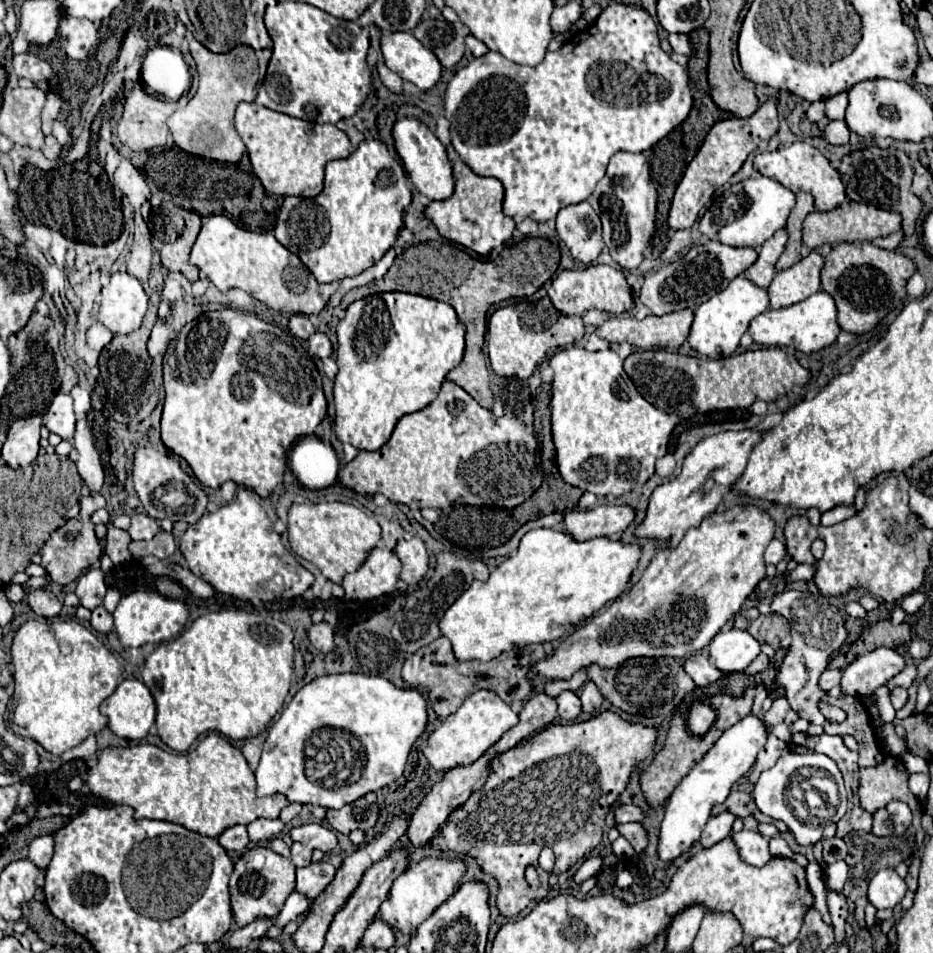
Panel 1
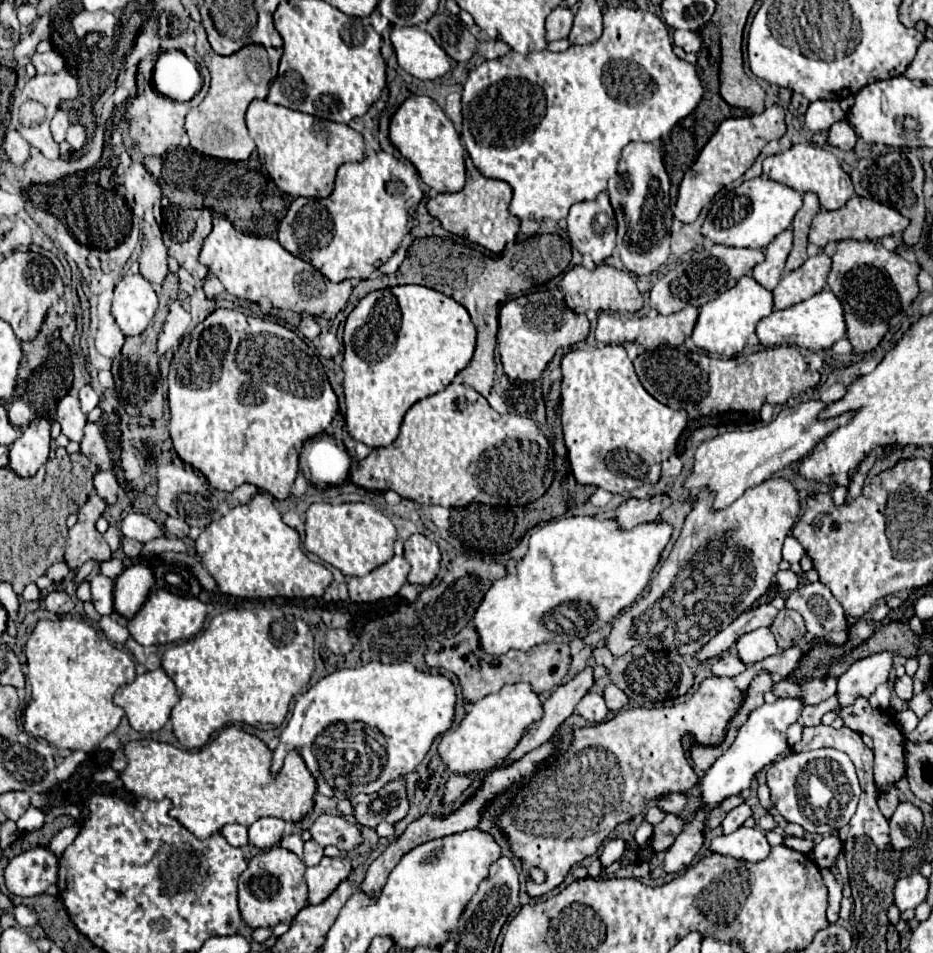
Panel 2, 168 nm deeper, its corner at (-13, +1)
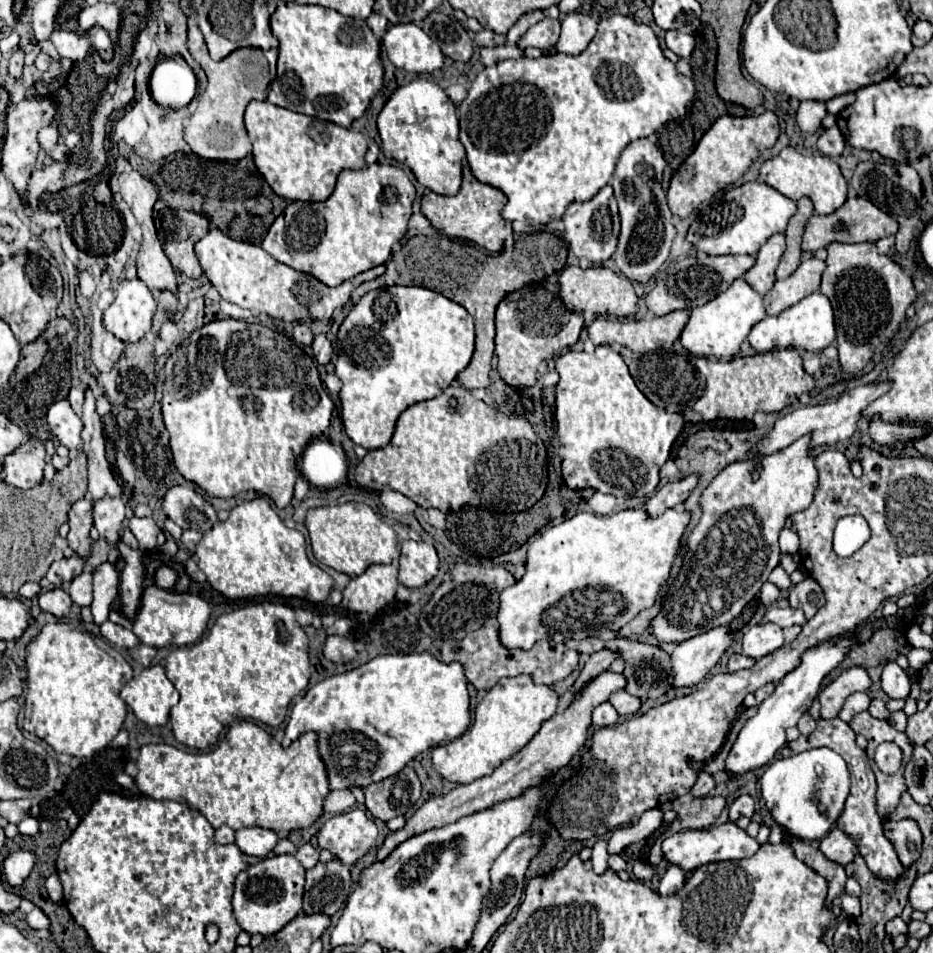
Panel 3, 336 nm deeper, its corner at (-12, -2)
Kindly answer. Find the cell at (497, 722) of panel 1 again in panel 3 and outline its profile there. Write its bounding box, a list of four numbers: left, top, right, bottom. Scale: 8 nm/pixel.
[432,675,560,785]

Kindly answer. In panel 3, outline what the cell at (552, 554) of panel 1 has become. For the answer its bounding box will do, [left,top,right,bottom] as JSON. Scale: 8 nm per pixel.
[498,509,690,649]

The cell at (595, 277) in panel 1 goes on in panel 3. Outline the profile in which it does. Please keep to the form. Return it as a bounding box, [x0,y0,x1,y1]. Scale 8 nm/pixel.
[560,267,638,317]

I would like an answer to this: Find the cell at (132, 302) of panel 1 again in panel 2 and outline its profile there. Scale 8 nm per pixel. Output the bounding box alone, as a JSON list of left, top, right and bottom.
[113,274,157,336]

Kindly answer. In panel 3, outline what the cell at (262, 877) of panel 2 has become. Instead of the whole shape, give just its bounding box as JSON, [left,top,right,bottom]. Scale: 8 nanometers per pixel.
[234,855,304,935]

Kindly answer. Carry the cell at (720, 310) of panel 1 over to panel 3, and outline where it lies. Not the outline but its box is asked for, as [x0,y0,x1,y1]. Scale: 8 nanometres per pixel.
[680,279,766,357]

